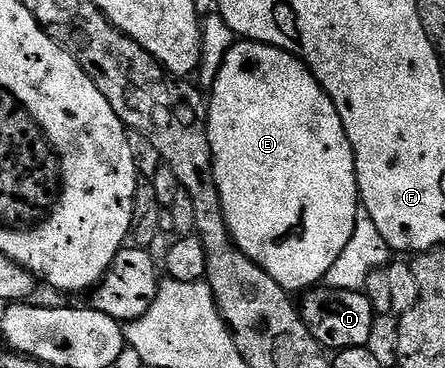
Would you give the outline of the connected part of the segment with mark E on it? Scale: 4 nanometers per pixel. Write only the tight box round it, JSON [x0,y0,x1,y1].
[206,40,360,292]

